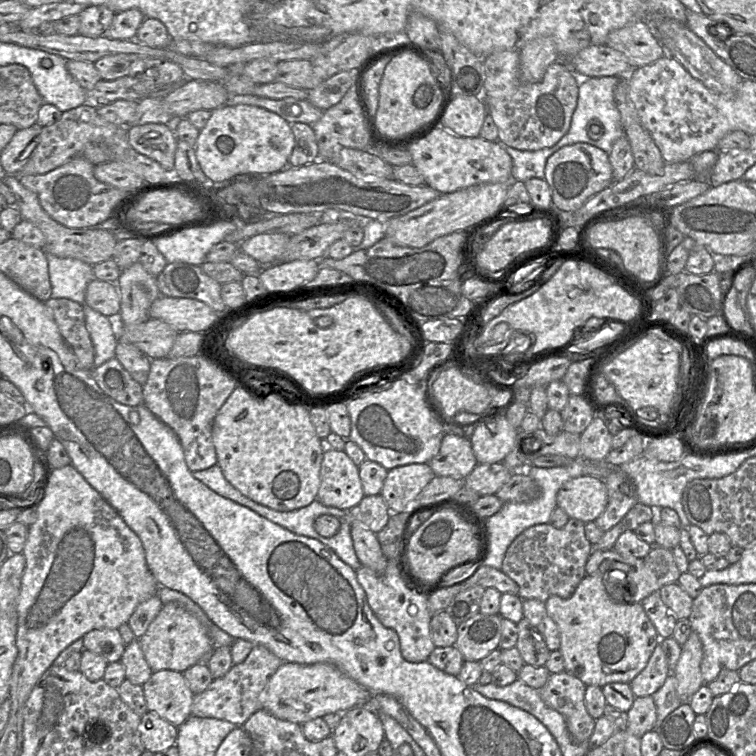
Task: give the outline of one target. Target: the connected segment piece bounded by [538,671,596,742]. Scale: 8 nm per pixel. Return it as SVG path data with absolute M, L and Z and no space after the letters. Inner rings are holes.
M566 671L550 674L538 691L543 702L563 715L571 736L577 742L588 742L595 721L585 707L586 685Z

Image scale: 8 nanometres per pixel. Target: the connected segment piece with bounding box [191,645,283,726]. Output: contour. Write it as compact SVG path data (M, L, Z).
M254 645L243 662L233 665L224 676L214 679L203 692L194 695L191 715L221 719L243 726L253 713L262 709L260 694L282 663L283 661L265 646Z

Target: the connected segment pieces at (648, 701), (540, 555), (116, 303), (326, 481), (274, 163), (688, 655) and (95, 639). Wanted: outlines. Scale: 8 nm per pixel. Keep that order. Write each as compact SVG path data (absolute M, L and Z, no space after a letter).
M652 696L636 697L624 715L624 728L637 737L656 728L656 706Z
M569 517L562 528L555 528L550 523L537 524L514 539L506 550L501 571L518 584L518 596L522 600L546 602L553 595L565 599L572 596L587 575L585 565L592 552L584 526L584 522Z
M93 279L86 288L85 301L102 315L118 316L120 313L120 293L116 283Z
M327 448L320 469L316 500L324 506L349 511L364 498L359 467L344 450Z
M244 104L212 110L194 146L199 166L213 183L279 172L288 167L293 147L294 135L287 121L264 108Z
M692 631L681 646L680 658L672 671L676 679L677 695L683 702L688 702L704 684L700 671L702 657L702 643L697 633Z
M95 629L86 633L83 638L83 648L103 657L112 663L121 660L125 643L118 629Z

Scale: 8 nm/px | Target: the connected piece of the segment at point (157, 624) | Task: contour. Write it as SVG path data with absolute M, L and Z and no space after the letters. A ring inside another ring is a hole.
M173 602L163 604L145 634L138 640L145 660L153 672L160 670L184 672L214 649L211 638L198 619Z

